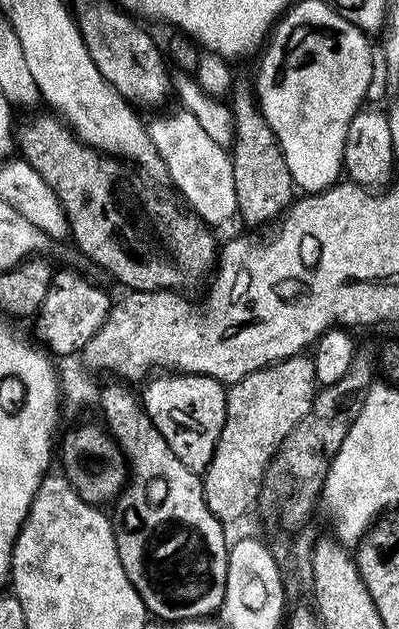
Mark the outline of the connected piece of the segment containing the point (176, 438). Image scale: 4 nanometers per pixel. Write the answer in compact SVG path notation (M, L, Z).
M168 371L156 376L147 382L148 390L144 395L142 393L144 410L182 463L192 471L203 474L215 453L226 419L225 386L200 373Z

